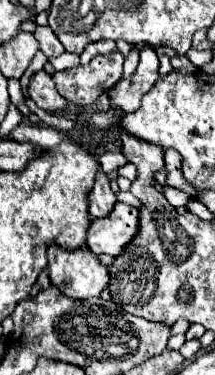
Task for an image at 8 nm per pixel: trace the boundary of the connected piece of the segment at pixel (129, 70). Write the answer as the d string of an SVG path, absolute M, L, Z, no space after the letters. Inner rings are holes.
M131 46L131 52L129 52L127 58L125 58L125 72L123 72L123 78L129 78L129 76L137 70L137 64L139 64L139 48Z

